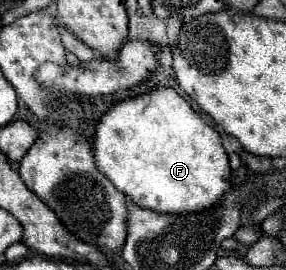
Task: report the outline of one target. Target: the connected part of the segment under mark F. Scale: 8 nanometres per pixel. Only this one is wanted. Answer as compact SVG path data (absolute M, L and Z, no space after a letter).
M162 84L150 92L112 104L112 108L100 116L96 122L92 156L98 170L102 170L120 192L124 192L134 204L140 204L140 208L156 212L196 212L198 208L216 204L218 196L230 188L230 164L220 134L204 124L174 88Z

